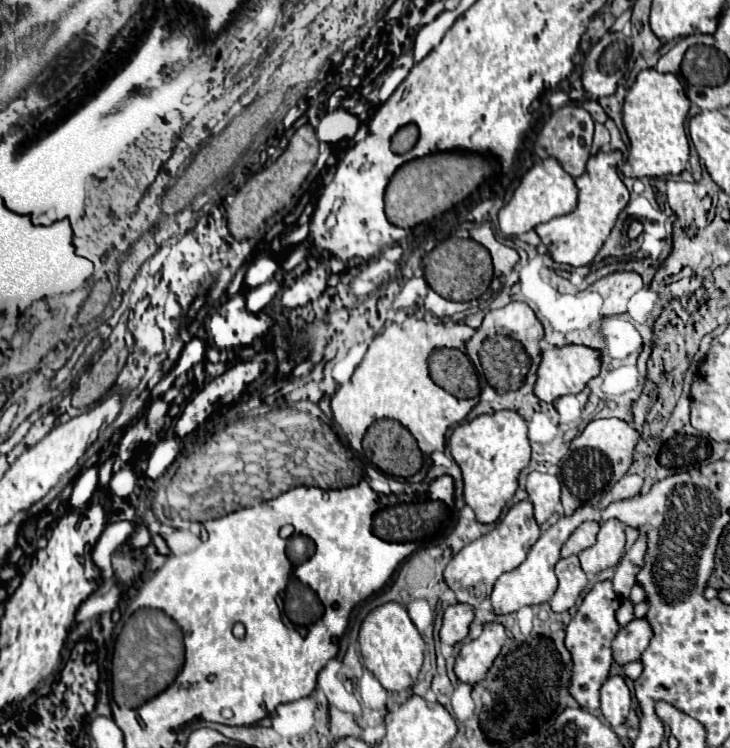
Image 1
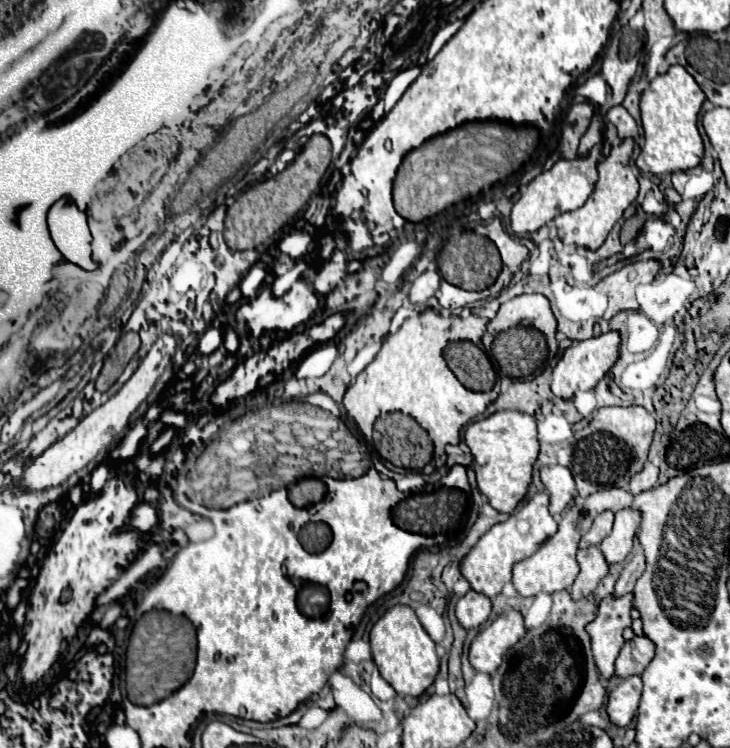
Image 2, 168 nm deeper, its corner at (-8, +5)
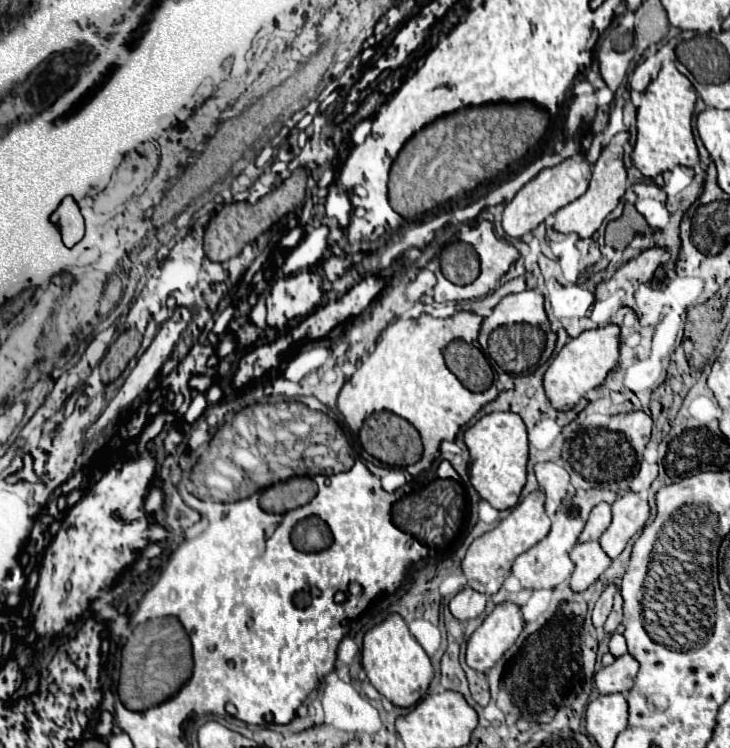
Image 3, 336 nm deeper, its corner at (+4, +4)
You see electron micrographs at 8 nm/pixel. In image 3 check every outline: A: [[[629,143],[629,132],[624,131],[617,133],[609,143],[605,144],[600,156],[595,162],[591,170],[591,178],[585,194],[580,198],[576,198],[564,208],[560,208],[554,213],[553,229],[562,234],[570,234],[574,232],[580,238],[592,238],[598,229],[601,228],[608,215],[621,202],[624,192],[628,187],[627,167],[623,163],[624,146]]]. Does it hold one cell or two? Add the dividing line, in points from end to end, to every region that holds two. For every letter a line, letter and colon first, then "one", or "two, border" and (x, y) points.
A: one

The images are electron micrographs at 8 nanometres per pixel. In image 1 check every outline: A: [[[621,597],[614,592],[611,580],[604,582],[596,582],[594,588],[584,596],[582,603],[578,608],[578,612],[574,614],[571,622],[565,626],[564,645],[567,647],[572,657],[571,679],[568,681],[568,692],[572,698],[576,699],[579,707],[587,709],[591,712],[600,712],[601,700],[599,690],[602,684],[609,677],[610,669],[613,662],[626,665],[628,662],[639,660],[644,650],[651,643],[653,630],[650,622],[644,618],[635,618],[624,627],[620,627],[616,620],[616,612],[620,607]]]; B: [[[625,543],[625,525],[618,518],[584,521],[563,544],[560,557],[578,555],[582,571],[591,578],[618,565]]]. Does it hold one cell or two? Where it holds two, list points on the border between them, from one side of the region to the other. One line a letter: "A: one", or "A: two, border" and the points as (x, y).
A: two, border (620, 627), (610, 645), (614, 661)
B: two, border (600, 522), (594, 543), (577, 554)

